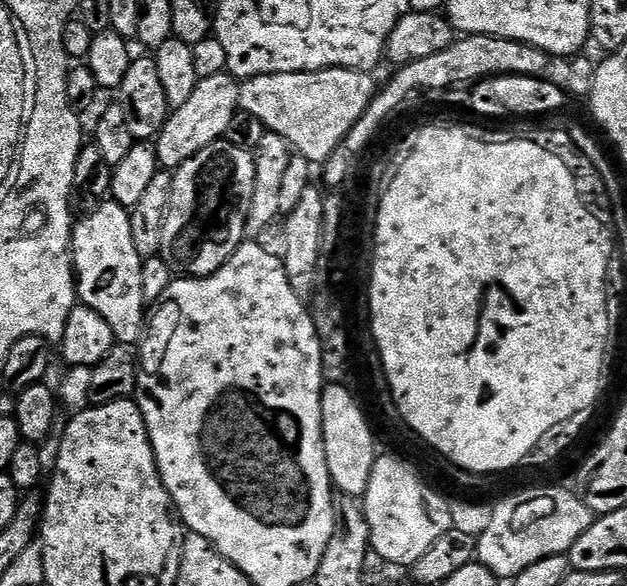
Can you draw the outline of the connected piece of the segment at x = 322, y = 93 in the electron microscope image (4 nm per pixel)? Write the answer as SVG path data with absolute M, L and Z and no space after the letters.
M325 68L319 72L273 72L241 81L239 109L260 118L263 129L280 134L297 155L311 162L324 162L342 146L370 99L376 83L371 73L356 68Z

